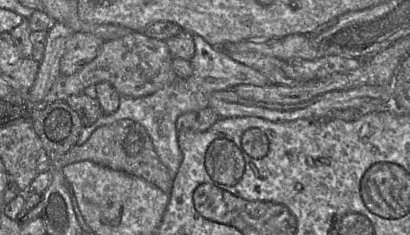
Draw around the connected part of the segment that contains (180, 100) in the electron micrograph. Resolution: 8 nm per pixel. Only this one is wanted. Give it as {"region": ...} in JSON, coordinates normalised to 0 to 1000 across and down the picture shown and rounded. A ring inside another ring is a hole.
{"region":[[[471,149],[476,230],[461,260],[471,311],[454,336],[434,336],[383,391],[339,417],[293,413],[288,464],[271,485],[249,494],[222,536],[205,536],[185,617],[202,617],[241,540],[273,528],[288,511],[317,506],[344,528],[366,579],[378,643],[407,715],[420,762],[427,757],[444,689],[446,660],[434,613],[432,502],[466,472],[507,455],[510,413],[527,387],[568,379],[580,362],[646,366],[663,357],[637,306],[563,251],[537,200],[520,200],[490,153]]]}

